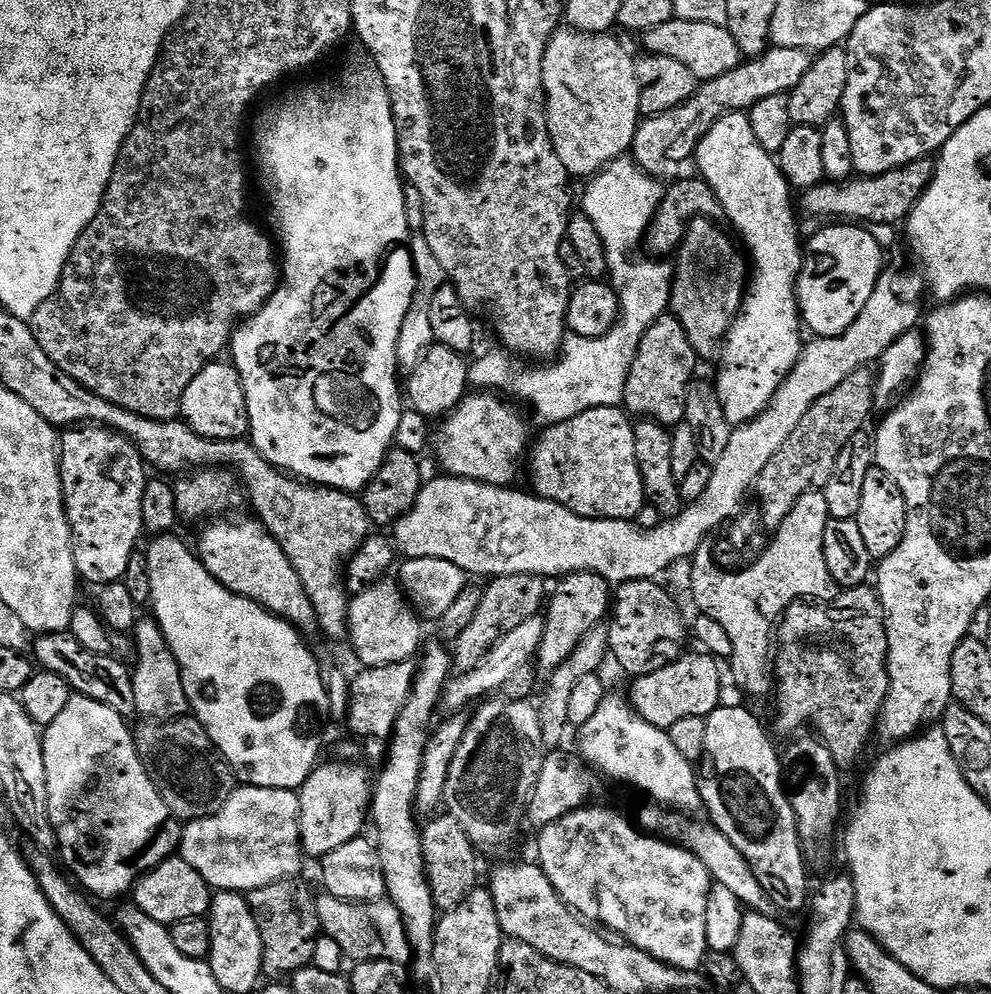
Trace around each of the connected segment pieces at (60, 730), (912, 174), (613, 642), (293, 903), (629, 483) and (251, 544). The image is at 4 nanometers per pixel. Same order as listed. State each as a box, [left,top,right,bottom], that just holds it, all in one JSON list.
[[42,694,181,896],[802,158,936,226],[607,580,690,678],[247,878,321,978],[526,407,646,521],[200,518,317,634]]

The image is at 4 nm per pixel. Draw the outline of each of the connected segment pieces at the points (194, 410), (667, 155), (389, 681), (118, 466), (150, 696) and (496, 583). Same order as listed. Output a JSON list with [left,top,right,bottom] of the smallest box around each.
[[180,362,249,440],[630,46,813,182],[346,660,417,741],[59,426,146,586],[130,618,189,722],[454,574,546,674]]

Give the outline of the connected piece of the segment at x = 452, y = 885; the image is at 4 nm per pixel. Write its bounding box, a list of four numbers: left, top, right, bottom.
[420,814,477,913]

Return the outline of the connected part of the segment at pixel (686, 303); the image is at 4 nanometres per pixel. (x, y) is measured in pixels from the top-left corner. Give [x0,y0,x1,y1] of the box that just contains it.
[670,216,746,358]

